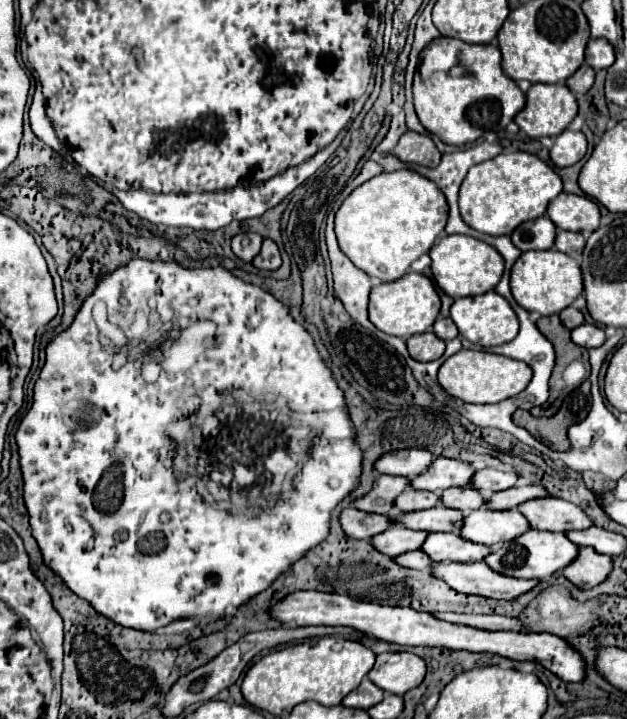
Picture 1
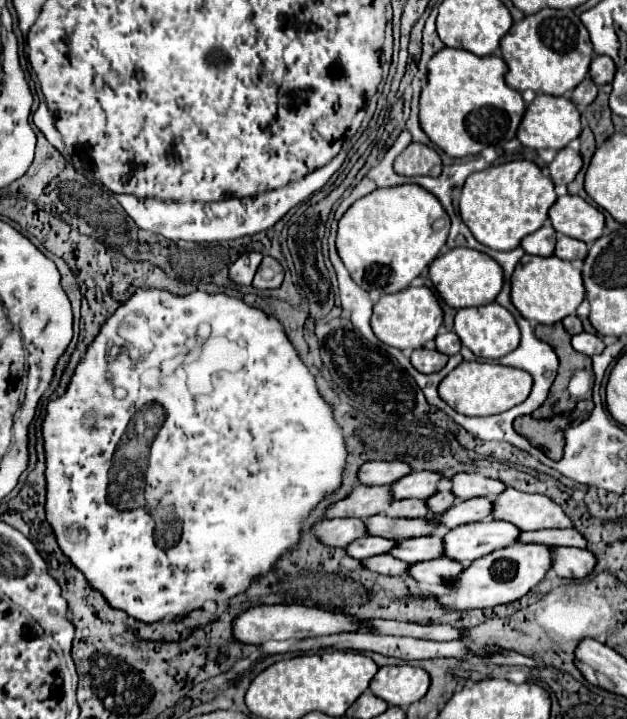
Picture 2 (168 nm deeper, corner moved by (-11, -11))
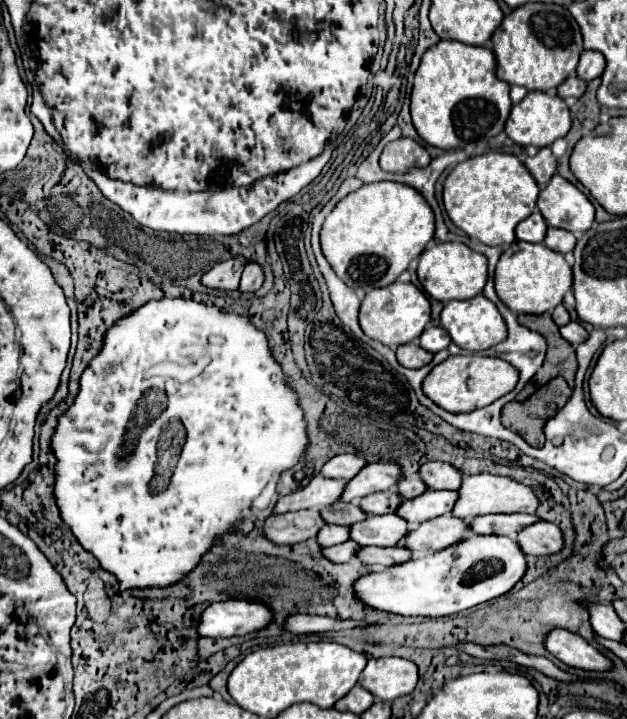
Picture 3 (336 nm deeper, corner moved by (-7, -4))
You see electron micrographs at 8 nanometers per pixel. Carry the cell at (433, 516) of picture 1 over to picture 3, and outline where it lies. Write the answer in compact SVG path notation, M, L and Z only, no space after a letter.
M355 502L333 504L331 508L323 508L321 514L329 524L341 524L341 526L351 526L351 524L363 522L367 518L367 514Z

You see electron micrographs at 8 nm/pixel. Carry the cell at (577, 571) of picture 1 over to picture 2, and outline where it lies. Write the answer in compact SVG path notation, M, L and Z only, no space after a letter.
M551 547L551 557L555 559L551 569L559 577L585 577L595 567L595 555L589 553L587 549L579 549L579 547Z

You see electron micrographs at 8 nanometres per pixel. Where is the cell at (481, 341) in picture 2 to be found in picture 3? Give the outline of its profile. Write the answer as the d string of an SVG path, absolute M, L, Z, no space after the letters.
M479 294L475 298L469 298L469 300L447 302L443 312L441 312L441 324L449 332L451 340L457 346L467 348L471 352L487 350L487 348L503 342L503 338L507 338L507 324L503 320L503 316L499 314L497 306L491 300L487 300L483 294Z

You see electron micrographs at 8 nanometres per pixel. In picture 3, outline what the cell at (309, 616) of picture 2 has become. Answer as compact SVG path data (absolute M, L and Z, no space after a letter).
M227 600L207 606L199 622L199 634L207 638L231 638L259 632L273 622L275 612L249 600Z

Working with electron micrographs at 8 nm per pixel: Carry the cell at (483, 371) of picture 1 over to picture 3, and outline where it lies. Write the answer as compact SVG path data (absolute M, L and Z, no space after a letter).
M449 356L445 362L437 364L429 376L423 380L423 392L441 408L449 412L471 412L483 408L497 398L509 394L519 382L519 372L515 366L499 358L487 356Z

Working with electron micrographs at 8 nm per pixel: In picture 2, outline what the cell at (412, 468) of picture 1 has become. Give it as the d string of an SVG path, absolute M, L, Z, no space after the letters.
M369 461L363 463L363 469L359 469L357 479L365 485L383 485L381 481L385 481L385 485L391 485L407 473L411 473L411 467L401 461Z

